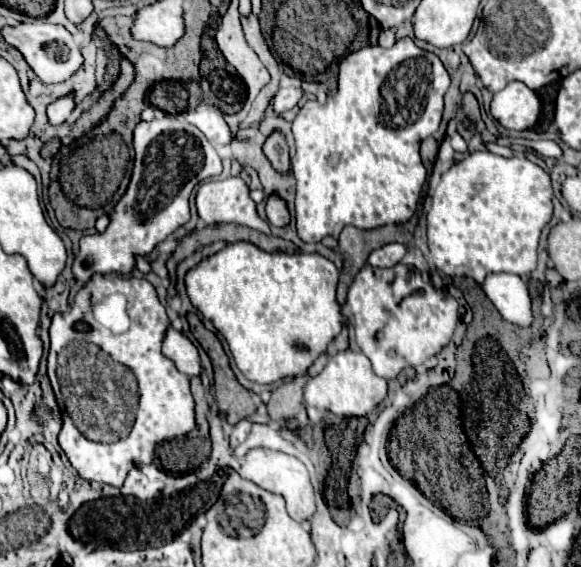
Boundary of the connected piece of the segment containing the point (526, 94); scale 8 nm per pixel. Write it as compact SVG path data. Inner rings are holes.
M510 82L494 94L490 114L508 130L530 130L538 124L540 100L526 84Z

